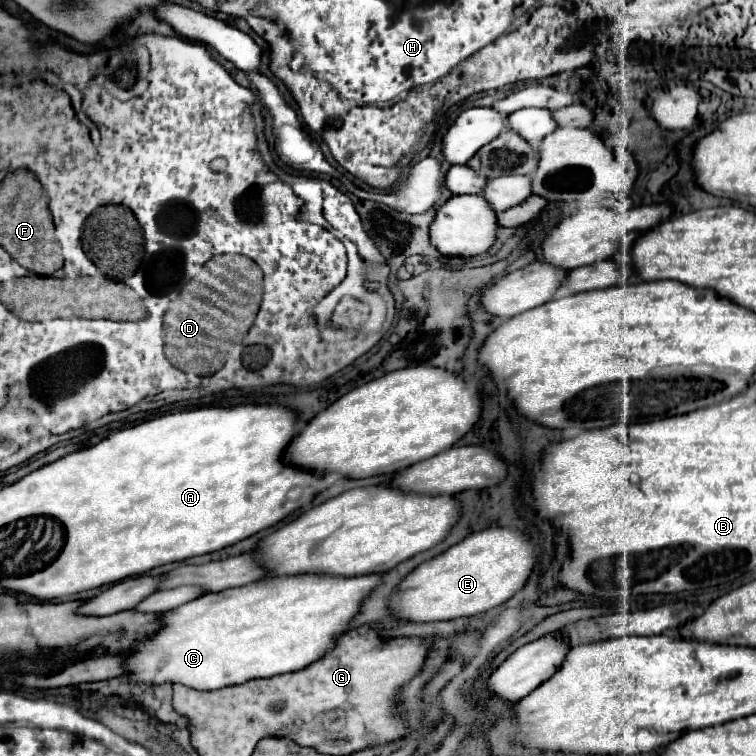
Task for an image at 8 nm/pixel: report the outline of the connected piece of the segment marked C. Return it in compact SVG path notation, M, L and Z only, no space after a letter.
M294 574L294 576L270 576L254 584L240 588L228 588L222 592L204 594L176 610L164 614L164 626L158 636L140 642L132 658L126 662L125 676L136 682L162 684L180 682L196 690L216 690L232 684L242 684L252 678L270 678L284 672L296 672L308 668L314 660L320 660L334 648L334 640L346 632L346 624L354 620L362 596L370 596L384 574L364 576L336 576L336 574Z

